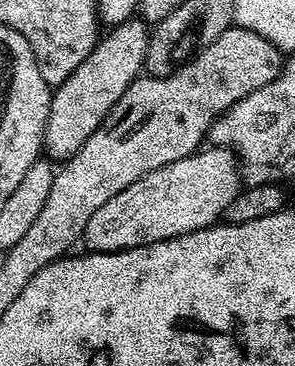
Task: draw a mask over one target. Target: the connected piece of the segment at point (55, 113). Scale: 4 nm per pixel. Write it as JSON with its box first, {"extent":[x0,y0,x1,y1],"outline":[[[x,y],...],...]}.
{"extent":[43,21,149,160],"outline":[[[143,21],[123,22],[121,26],[111,27],[108,35],[97,41],[95,48],[66,76],[61,86],[52,91],[50,116],[44,129],[43,149],[52,160],[67,160],[94,136],[94,132],[106,120],[106,116],[122,100],[122,92],[130,88],[130,84],[141,77],[144,57],[147,52],[149,27]]]}

